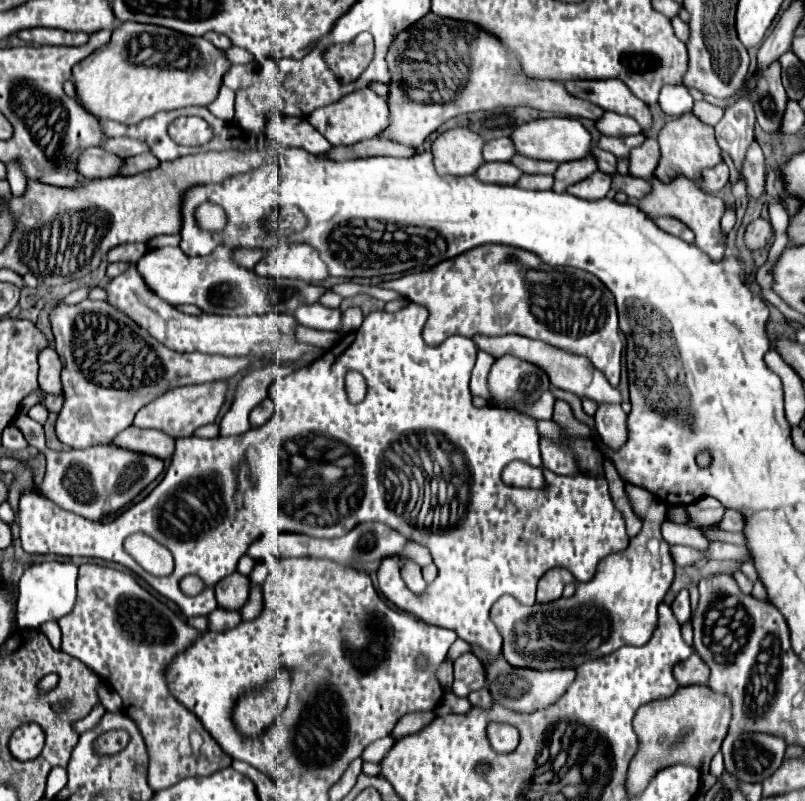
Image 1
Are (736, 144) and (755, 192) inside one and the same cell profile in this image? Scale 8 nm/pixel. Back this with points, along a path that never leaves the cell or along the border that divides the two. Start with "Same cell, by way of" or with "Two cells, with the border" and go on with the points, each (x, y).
Two cells, with the border (747, 198), (747, 184), (742, 174), (742, 168), (745, 153), (747, 153), (752, 142), (755, 141)

